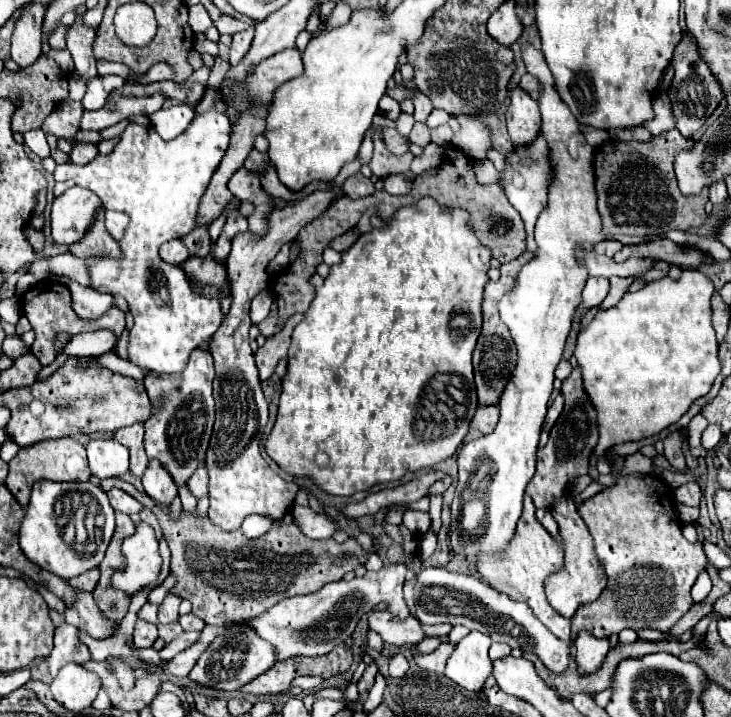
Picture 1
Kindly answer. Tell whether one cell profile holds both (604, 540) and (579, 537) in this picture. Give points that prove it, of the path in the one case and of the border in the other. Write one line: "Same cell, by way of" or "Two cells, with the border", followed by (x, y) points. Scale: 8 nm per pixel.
Two cells, with the border (572, 617), (581, 606), (597, 600), (607, 585), (605, 569), (597, 558), (591, 533), (578, 513), (578, 507)

